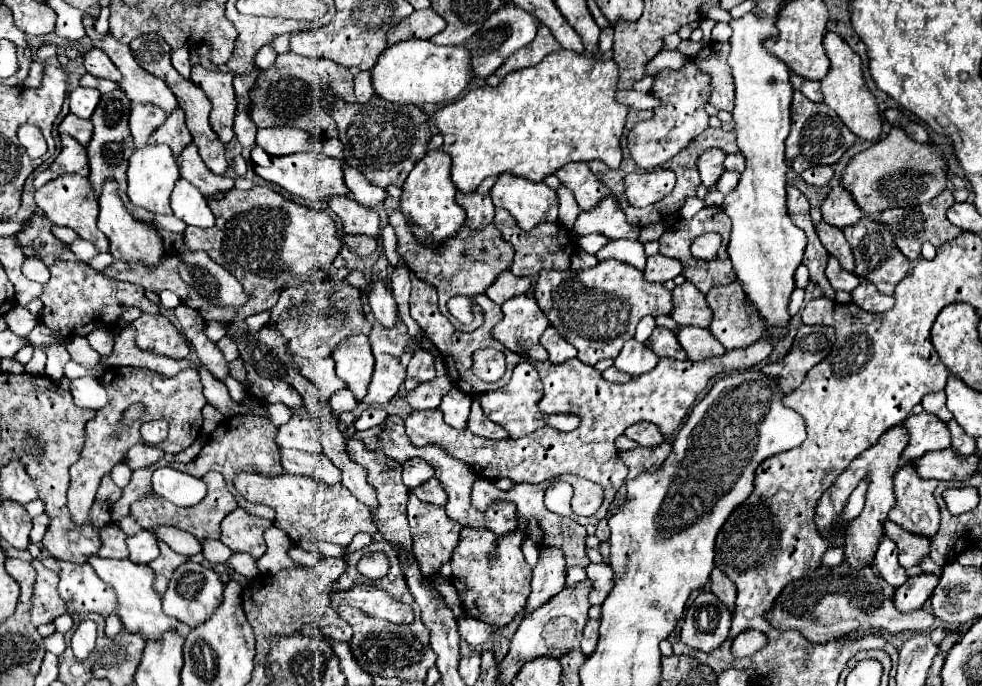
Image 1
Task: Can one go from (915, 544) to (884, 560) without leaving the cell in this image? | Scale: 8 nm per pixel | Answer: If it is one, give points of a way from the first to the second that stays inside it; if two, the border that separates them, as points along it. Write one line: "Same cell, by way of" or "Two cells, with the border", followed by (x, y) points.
Two cells, with the border (884, 534), (897, 544), (899, 563), (904, 568), (906, 568)

